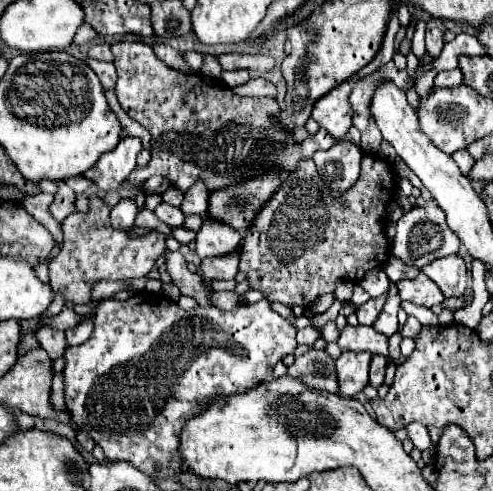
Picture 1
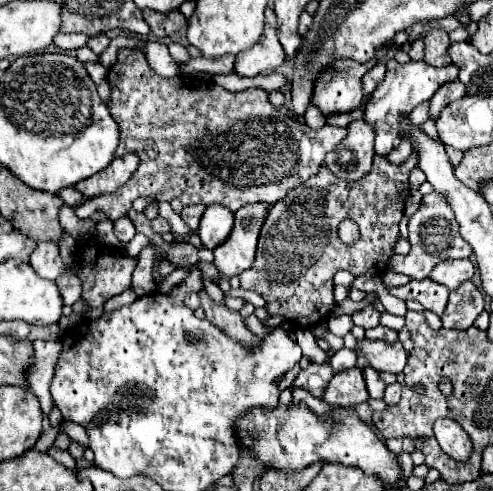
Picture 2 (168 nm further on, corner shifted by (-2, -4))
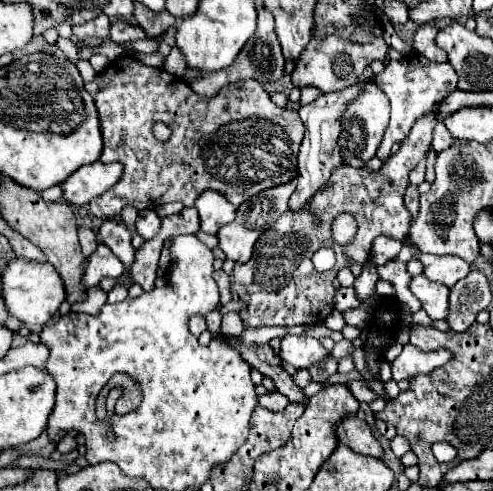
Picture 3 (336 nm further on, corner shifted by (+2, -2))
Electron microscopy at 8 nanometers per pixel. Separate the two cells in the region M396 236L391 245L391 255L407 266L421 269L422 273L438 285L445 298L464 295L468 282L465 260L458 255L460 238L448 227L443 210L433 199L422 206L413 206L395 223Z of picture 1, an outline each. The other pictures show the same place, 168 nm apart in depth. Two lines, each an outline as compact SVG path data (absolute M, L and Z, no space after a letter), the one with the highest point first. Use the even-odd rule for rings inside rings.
M433 199L422 206L413 206L408 213L403 213L395 227L396 236L391 245L391 255L410 267L421 269L438 258L456 254L461 245L460 238L448 227L443 210Z
M460 255L438 258L421 268L424 275L438 285L445 298L464 295L468 282L465 260Z

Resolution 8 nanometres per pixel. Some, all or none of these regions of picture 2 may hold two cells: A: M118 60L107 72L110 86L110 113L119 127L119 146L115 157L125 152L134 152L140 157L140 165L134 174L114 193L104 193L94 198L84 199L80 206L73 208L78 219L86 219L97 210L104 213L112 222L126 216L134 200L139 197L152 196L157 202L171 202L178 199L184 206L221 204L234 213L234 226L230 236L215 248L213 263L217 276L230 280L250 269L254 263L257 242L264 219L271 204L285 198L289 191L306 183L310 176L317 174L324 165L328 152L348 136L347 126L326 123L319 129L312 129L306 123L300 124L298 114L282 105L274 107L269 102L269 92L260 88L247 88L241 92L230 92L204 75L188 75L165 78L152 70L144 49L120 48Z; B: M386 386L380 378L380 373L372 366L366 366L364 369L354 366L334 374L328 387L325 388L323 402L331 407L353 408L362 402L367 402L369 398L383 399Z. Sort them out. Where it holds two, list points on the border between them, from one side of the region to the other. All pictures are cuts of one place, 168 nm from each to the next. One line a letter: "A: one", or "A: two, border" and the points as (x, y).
A: two, border (269, 205), (261, 201), (250, 203), (243, 205), (234, 213)
B: two, border (363, 369), (363, 378), (369, 397)

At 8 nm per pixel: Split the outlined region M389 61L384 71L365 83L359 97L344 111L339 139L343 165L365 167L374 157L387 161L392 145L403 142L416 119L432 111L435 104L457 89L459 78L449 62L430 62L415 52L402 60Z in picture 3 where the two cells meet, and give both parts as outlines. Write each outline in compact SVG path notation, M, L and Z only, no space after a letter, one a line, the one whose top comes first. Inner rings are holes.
M413 52L402 60L392 61L390 59L389 61L385 65L384 71L372 80L388 97L391 109L388 127L375 156L375 158L383 159L383 161L390 158L392 145L395 142L402 143L405 136L408 136L417 118L421 118L428 111L432 111L435 104L438 104L447 94L451 94L457 89L459 80L457 73L449 62L430 62L420 53Z
M368 80L359 97L348 104L347 110L343 114L342 132L339 139L343 165L353 168L365 167L376 156L376 151L378 151L381 139L384 138L385 130L388 127L390 116L388 97L374 81Z

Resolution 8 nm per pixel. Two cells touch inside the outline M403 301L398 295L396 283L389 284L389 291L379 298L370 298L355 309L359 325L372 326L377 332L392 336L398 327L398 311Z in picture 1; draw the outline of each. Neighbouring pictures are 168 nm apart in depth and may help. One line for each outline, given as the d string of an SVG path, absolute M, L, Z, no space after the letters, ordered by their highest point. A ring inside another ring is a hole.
M396 283L389 284L389 291L387 291L386 303L383 306L382 312L378 315L378 319L372 324L377 332L385 334L385 336L392 336L398 327L398 311L400 310L403 301L398 295Z
M387 293L379 298L370 298L366 304L357 306L355 309L356 316L358 318L359 325L372 326L378 315L382 312L383 306L386 303Z

